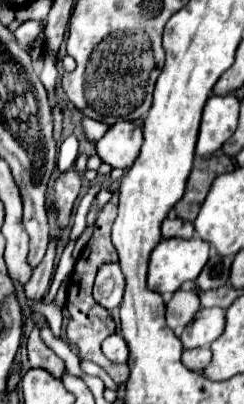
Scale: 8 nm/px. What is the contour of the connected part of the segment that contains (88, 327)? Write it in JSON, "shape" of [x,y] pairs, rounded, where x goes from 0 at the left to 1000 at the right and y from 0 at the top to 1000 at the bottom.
{"shape":[[[480,510],[434,512],[410,525],[385,562],[381,589],[365,594],[357,614],[336,619],[324,636],[311,641],[299,678],[283,693],[279,728],[270,765],[287,777],[287,792],[275,802],[275,844],[291,856],[316,861],[316,876],[340,886],[340,891],[373,891],[389,901],[406,901],[463,941],[480,955],[512,950],[520,936],[529,936],[529,906],[520,901],[463,901],[447,896],[422,871],[414,871],[414,847],[471,827],[471,797],[455,787],[455,777],[406,757],[381,733],[373,733],[373,713],[381,713],[381,698],[389,698],[389,678],[406,668],[406,658],[422,653],[447,653],[447,649],[488,649],[480,639],[480,619],[463,614],[463,599],[455,597],[455,567],[463,550],[480,540]]]}

